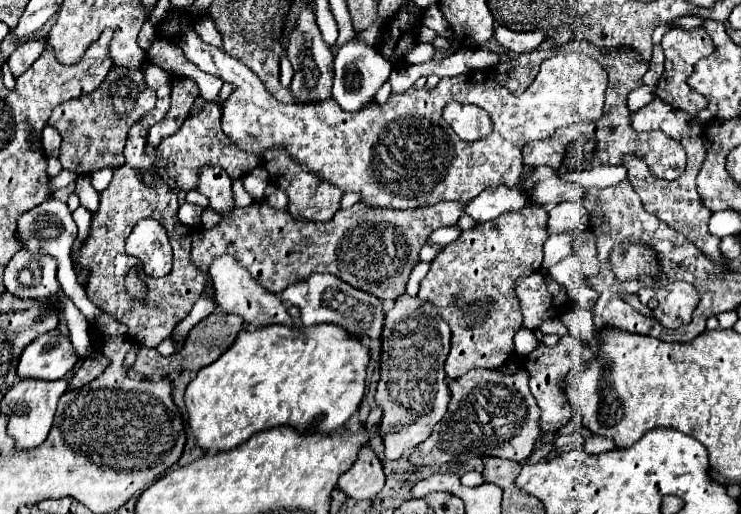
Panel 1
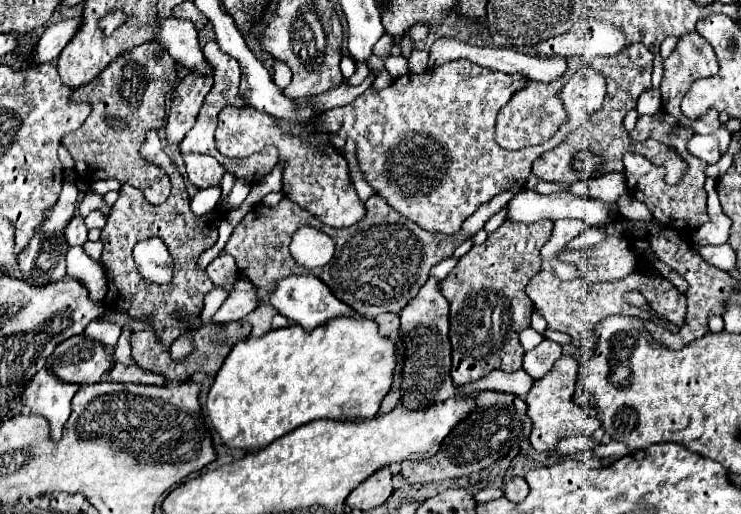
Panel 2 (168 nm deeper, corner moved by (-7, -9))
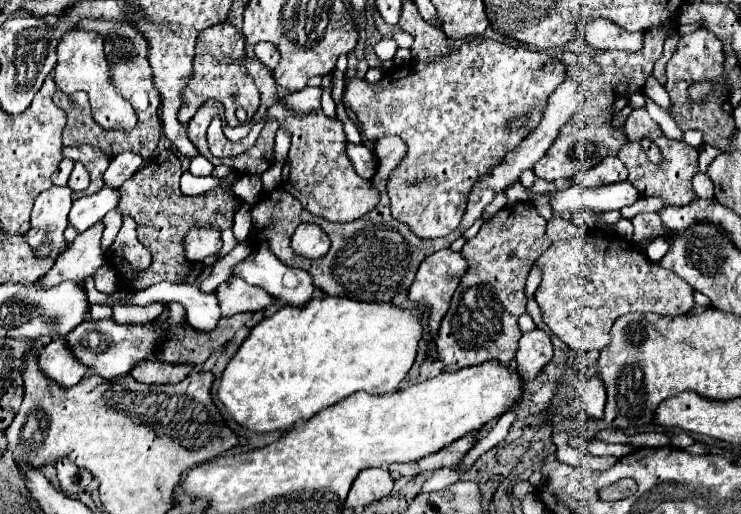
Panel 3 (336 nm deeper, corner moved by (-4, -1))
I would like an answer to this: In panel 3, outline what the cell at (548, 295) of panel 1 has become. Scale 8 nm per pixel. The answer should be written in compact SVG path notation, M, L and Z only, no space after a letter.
M596 230L572 240L554 242L536 262L542 268L542 282L536 290L536 302L542 310L544 324L572 350L602 350L610 344L610 328L614 320L630 312L656 312L656 314L688 314L694 308L694 288L678 274L658 266L644 252L636 250L632 242L620 238L616 232Z

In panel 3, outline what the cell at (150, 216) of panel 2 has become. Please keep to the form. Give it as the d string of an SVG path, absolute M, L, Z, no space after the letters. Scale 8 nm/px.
M162 150L158 154L158 160L150 160L134 176L130 176L120 186L120 204L118 210L126 216L132 214L132 218L138 222L138 240L150 250L152 264L146 272L134 272L126 262L118 264L118 276L120 282L128 288L142 290L150 288L156 282L182 282L184 276L190 270L190 262L184 258L182 238L194 228L194 224L200 224L204 228L216 228L226 230L234 224L234 214L238 204L234 202L236 194L232 192L232 184L242 174L238 170L232 170L228 176L222 178L222 184L218 188L202 194L202 196L186 196L180 192L180 160L174 152Z

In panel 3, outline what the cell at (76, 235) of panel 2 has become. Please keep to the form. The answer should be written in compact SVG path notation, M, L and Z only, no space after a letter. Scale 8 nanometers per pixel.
M104 184L104 188L100 188L96 194L82 196L80 200L76 200L72 204L72 210L70 210L70 216L68 216L70 218L70 224L78 232L84 232L94 222L102 220L106 212L114 210L118 206L118 200L120 200L118 188Z

